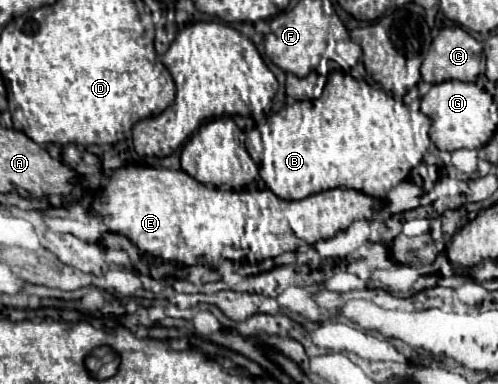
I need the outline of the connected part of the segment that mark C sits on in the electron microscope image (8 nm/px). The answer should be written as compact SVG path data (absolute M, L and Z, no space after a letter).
M446 27L432 41L426 59L422 61L420 73L426 83L440 83L450 79L474 83L476 77L480 75L480 65L482 65L482 45L478 43L478 39L474 39L470 33L466 33L460 27Z

